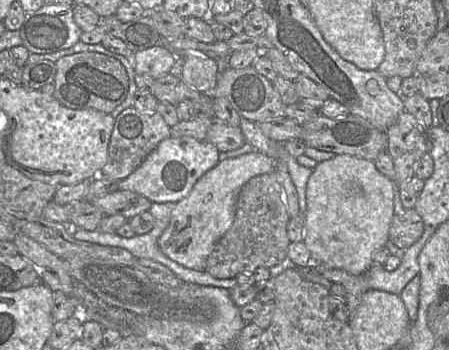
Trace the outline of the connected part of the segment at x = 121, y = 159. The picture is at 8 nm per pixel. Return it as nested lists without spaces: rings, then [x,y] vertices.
[[[134,107],[123,110],[115,118],[108,146],[108,159],[101,173],[113,180],[128,177],[163,139],[170,136],[170,129],[171,127],[157,111],[141,112]]]

